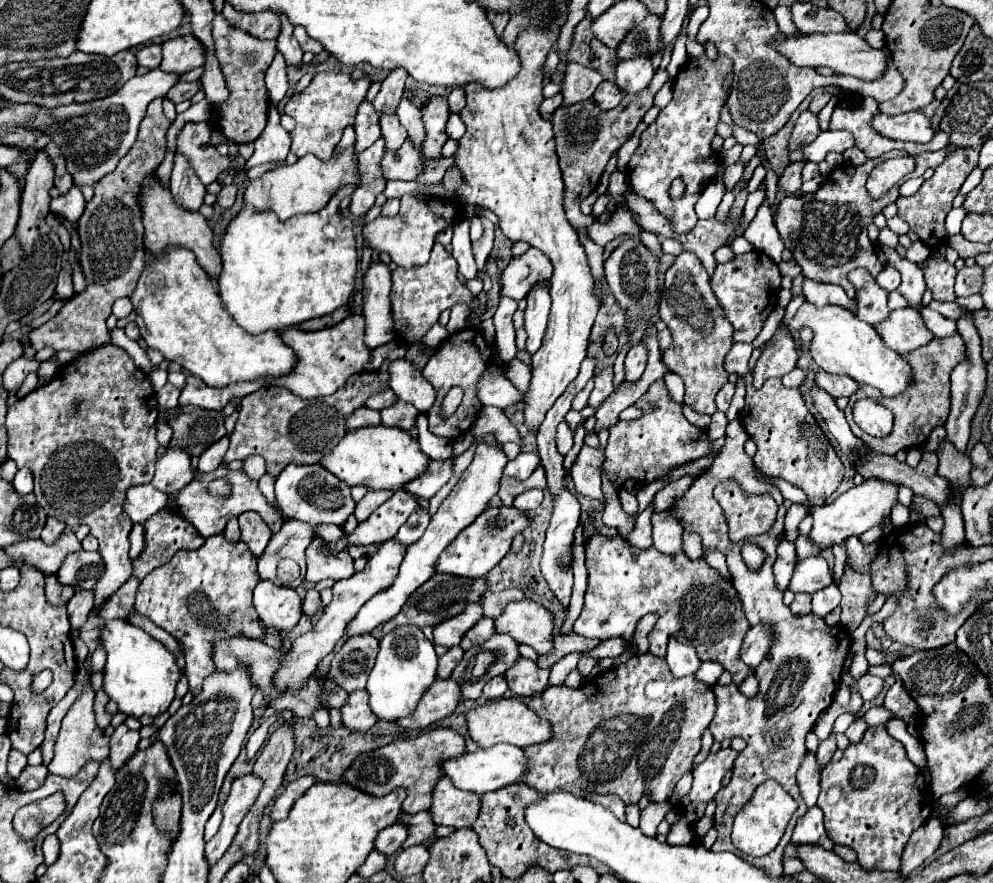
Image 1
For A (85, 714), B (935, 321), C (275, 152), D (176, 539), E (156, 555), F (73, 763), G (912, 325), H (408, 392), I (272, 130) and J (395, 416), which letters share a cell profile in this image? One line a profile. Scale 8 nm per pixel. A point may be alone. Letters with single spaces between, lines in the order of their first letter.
A F
B
C I
D E
G
H
J

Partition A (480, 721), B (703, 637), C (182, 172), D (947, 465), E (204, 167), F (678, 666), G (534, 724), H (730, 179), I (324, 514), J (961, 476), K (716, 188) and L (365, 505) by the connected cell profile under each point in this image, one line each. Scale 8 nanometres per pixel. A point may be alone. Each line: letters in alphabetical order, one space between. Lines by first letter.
A G
B
C
D J
E
F
H
I
K
L

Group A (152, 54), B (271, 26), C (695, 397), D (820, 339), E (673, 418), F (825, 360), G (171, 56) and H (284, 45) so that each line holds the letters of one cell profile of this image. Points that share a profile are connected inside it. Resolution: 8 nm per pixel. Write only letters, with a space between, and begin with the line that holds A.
A
B
C
D F
E
G
H

